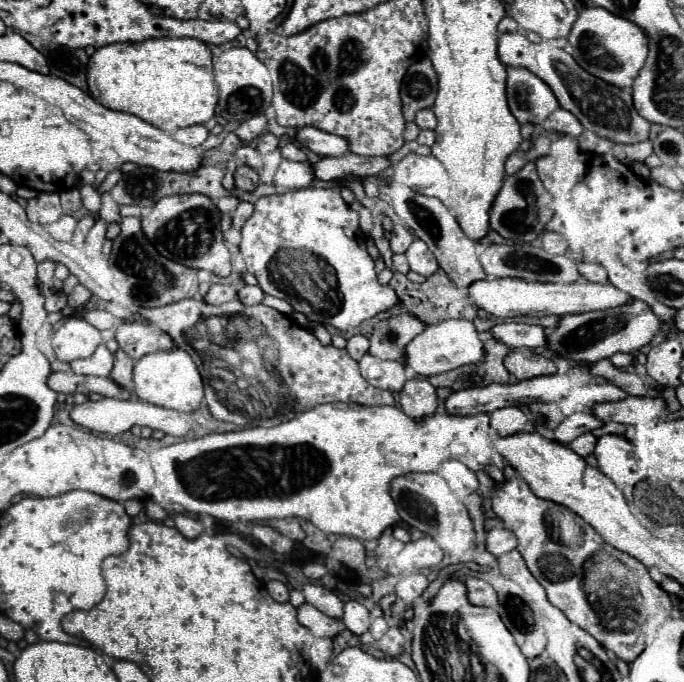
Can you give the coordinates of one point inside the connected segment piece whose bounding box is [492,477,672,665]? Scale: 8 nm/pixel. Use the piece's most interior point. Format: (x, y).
(609, 594)

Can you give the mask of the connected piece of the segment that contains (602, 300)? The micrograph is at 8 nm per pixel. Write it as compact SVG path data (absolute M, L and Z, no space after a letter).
M484 279L476 281L476 285L470 287L468 299L482 307L484 311L496 315L496 317L516 317L516 315L570 315L570 313L584 313L584 311L604 311L612 307L622 307L632 303L632 297L622 293L610 283L592 283L592 281L576 281L576 283L526 283L516 279Z

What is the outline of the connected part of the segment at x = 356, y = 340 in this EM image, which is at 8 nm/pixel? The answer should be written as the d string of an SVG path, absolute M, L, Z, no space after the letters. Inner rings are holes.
M352 335L350 339L348 339L348 345L346 345L346 351L348 351L348 355L354 359L354 361L360 361L360 357L364 355L364 353L368 353L368 339L364 337L364 335Z

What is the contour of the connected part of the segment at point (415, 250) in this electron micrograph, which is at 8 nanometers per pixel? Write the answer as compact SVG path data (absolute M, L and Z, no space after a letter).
M414 239L414 243L406 251L406 257L408 257L410 269L416 271L416 273L420 273L420 275L430 277L430 275L434 275L438 271L438 265L436 265L434 255L430 253L430 249L420 239Z

